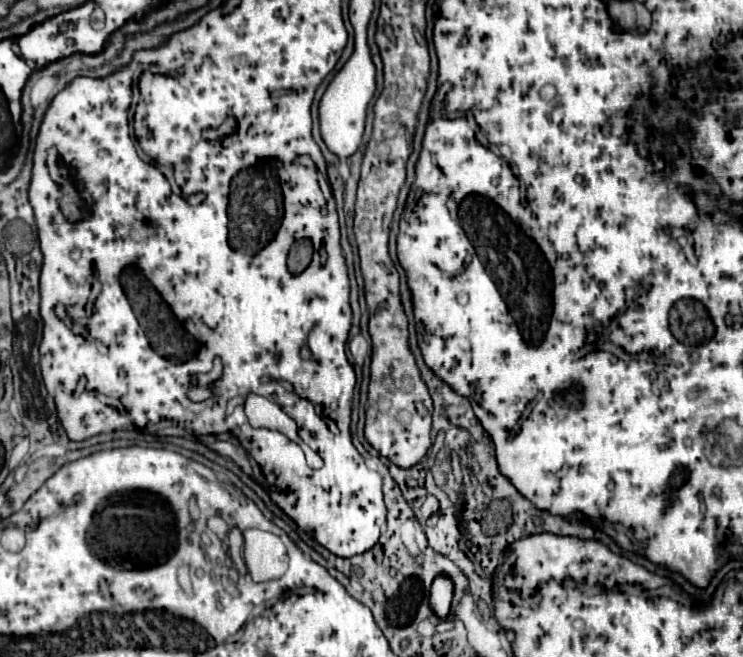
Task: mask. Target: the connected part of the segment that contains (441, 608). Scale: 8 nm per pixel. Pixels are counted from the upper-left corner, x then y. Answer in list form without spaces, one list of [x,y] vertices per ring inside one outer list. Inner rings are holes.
[[[448,576],[434,578],[430,588],[430,606],[438,618],[446,618],[452,606],[452,580]]]

